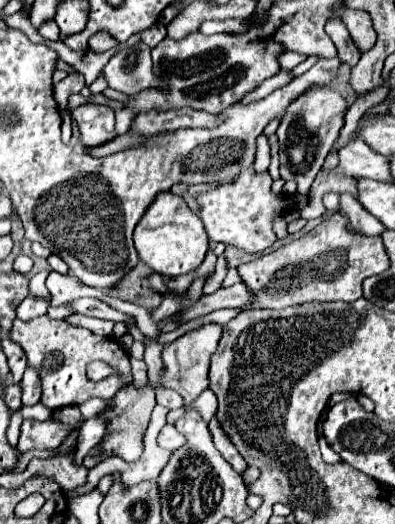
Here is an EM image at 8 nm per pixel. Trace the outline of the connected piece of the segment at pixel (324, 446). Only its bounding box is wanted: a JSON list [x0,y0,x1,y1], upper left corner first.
[318,435,341,464]

